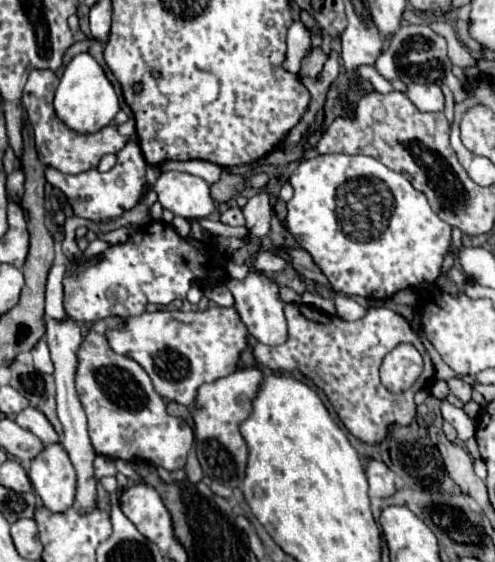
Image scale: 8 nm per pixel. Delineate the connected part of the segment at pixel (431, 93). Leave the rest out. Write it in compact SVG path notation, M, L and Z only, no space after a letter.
M410 84L408 98L416 104L420 112L442 112L444 110L444 94L438 84Z

